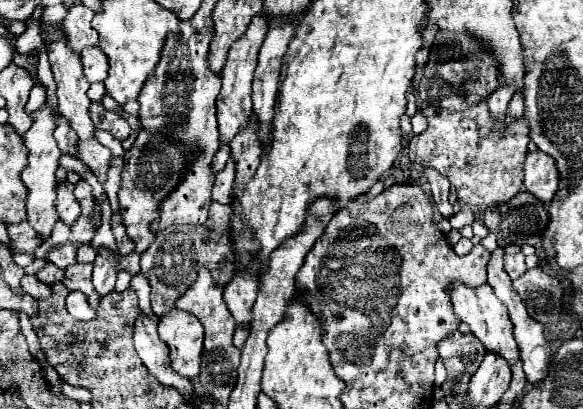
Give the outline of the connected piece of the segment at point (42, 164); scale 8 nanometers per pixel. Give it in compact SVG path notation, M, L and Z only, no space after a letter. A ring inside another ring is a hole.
M43 106L39 112L33 114L33 126L25 134L25 146L29 148L29 164L21 172L21 178L23 178L25 186L29 188L29 198L27 198L29 218L27 218L27 222L41 236L43 242L47 242L51 238L51 230L59 220L57 204L55 204L55 200L57 200L55 170L57 170L57 160L61 156L61 150L57 148L57 142L53 138L53 130L55 130L55 122L53 122L47 106Z

